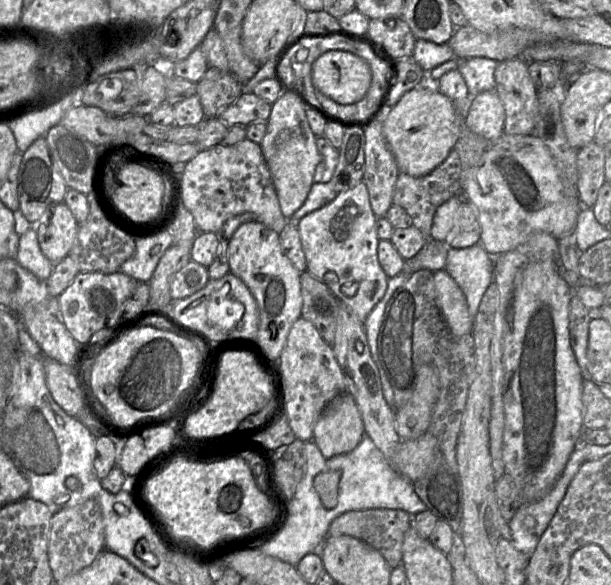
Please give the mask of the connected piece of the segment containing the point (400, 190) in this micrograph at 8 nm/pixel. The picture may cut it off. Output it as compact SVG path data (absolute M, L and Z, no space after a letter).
M452 149L445 160L427 175L414 177L400 172L396 181L392 203L406 210L412 225L429 237L437 208L450 198L462 194L460 185L461 162L457 152Z

